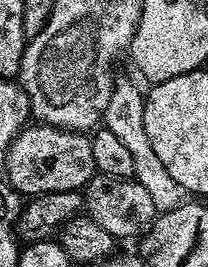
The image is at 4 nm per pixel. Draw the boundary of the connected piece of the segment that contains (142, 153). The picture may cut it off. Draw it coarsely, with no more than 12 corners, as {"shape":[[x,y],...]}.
{"shape":[[115,82],[102,123],[128,148],[155,212],[184,192],[144,129],[144,91]]}

